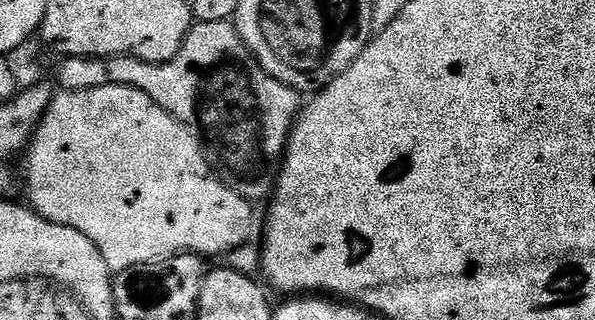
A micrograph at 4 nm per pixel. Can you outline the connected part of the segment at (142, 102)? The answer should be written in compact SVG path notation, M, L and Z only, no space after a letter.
M107 85L106 87L94 87L93 89L83 89L82 91L60 91L55 94L50 103L50 107L45 111L44 118L40 120L40 125L36 128L35 133L32 134L32 140L26 146L26 152L23 154L22 162L24 161L24 173L22 169L22 177L28 180L28 201L27 204L31 206L35 212L44 217L50 223L62 223L62 227L74 227L74 231L82 231L82 235L86 235L86 239L90 239L94 243L94 247L98 247L98 251L102 255L102 259L106 259L109 269L113 274L126 271L130 267L138 267L142 263L154 263L161 261L164 257L177 257L180 253L199 253L205 259L216 257L219 253L232 253L239 245L244 245L248 241L248 236L252 233L252 209L254 209L253 202L248 201L242 195L238 195L238 191L234 191L226 182L221 181L216 176L208 160L204 157L204 148L200 145L200 139L195 132L187 129L178 119L174 119L174 115L170 115L166 111L162 111L162 107L158 107L158 103L154 103L154 99L150 99L150 95L146 95L142 91L138 91L134 87L126 87L125 85Z

